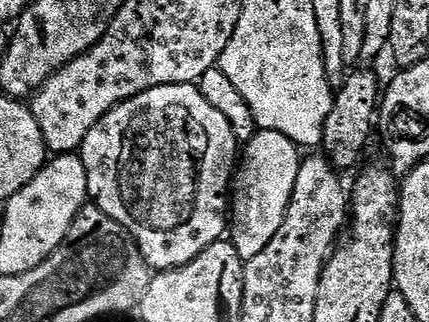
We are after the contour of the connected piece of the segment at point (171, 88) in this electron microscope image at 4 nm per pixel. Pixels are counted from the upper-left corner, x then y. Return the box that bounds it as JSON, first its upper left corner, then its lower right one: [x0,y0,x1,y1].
[79,84,239,272]

